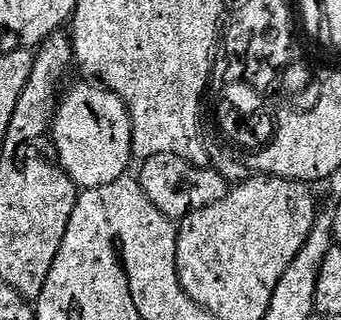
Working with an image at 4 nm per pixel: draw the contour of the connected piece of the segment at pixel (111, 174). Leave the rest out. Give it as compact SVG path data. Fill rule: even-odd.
M83 82L63 92L50 124L50 140L56 146L60 170L71 177L77 188L87 189L125 178L124 170L134 156L132 122L124 102L103 86Z

